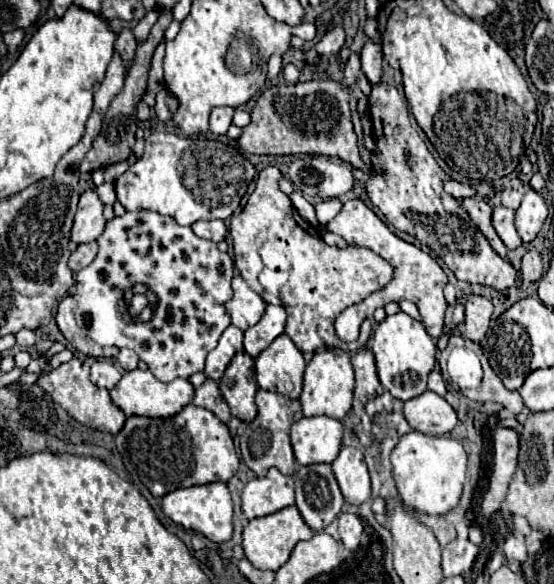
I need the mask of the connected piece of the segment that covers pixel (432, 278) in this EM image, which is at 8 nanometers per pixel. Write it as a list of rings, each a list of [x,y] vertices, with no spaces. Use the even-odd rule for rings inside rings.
[[[351,199],[351,201],[343,203],[343,209],[339,211],[339,215],[331,223],[327,223],[327,229],[341,235],[349,245],[359,243],[361,247],[371,247],[371,251],[383,255],[383,259],[387,259],[395,267],[395,279],[391,283],[387,283],[387,287],[383,287],[383,291],[375,291],[375,295],[369,295],[365,301],[345,309],[335,319],[335,331],[337,331],[337,337],[341,341],[347,341],[347,343],[355,341],[359,337],[359,325],[365,319],[371,319],[373,311],[377,307],[385,307],[387,303],[401,301],[401,299],[413,301],[419,307],[427,333],[433,339],[439,339],[439,335],[443,333],[443,315],[447,309],[447,301],[443,297],[443,287],[447,285],[449,279],[447,279],[445,271],[441,269],[441,265],[429,253],[399,239],[361,199]]]

